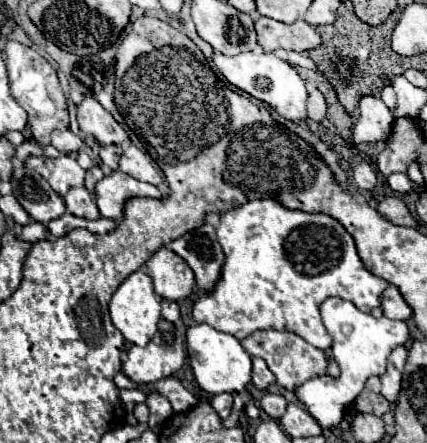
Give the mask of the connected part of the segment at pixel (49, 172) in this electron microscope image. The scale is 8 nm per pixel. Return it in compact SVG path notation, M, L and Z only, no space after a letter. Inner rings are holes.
M60 154L56 160L44 156L28 158L24 166L36 170L60 196L64 196L72 186L84 186L86 170L82 170L76 158L70 154Z

